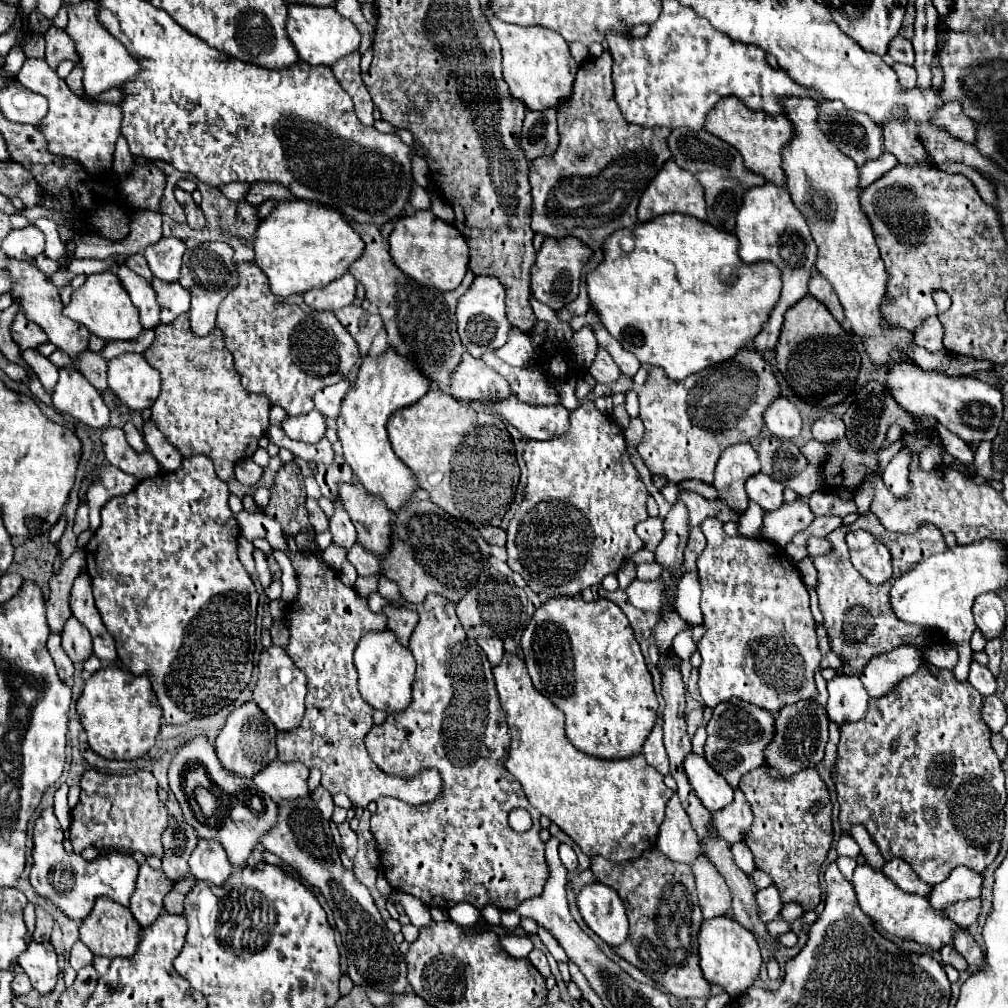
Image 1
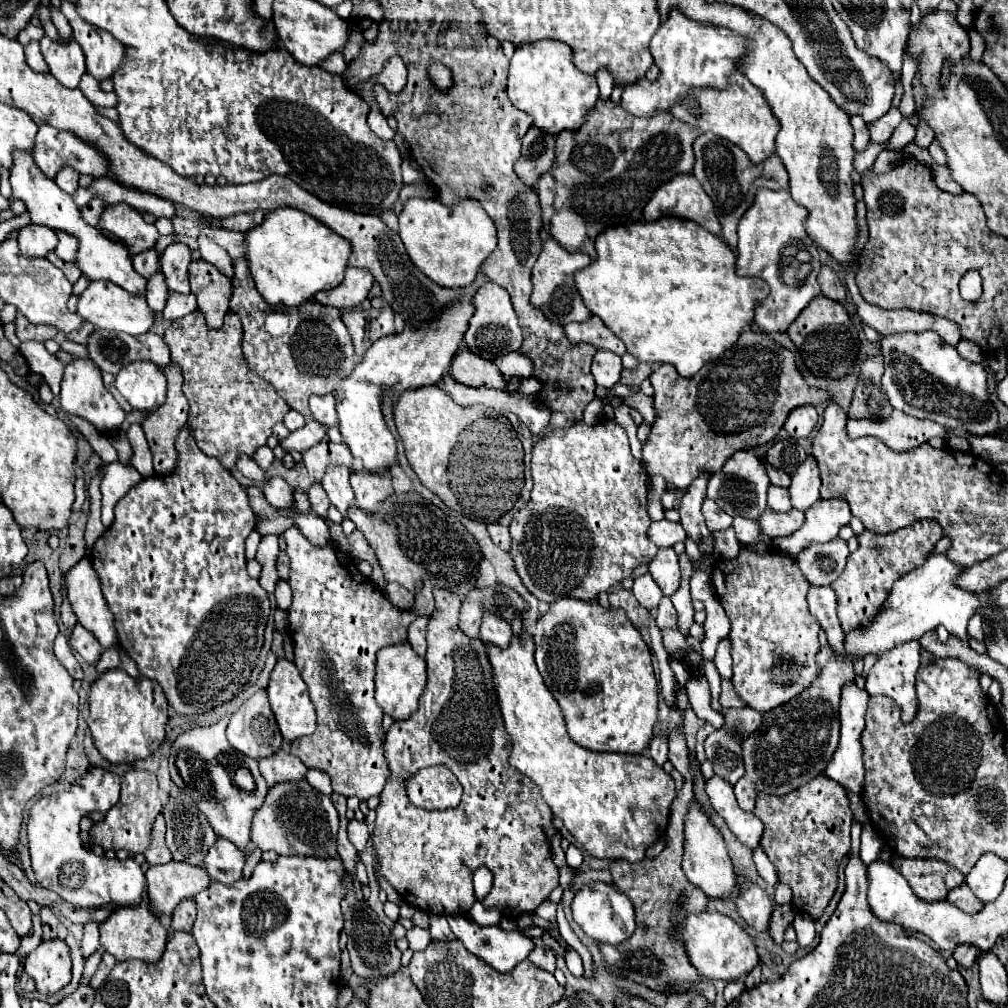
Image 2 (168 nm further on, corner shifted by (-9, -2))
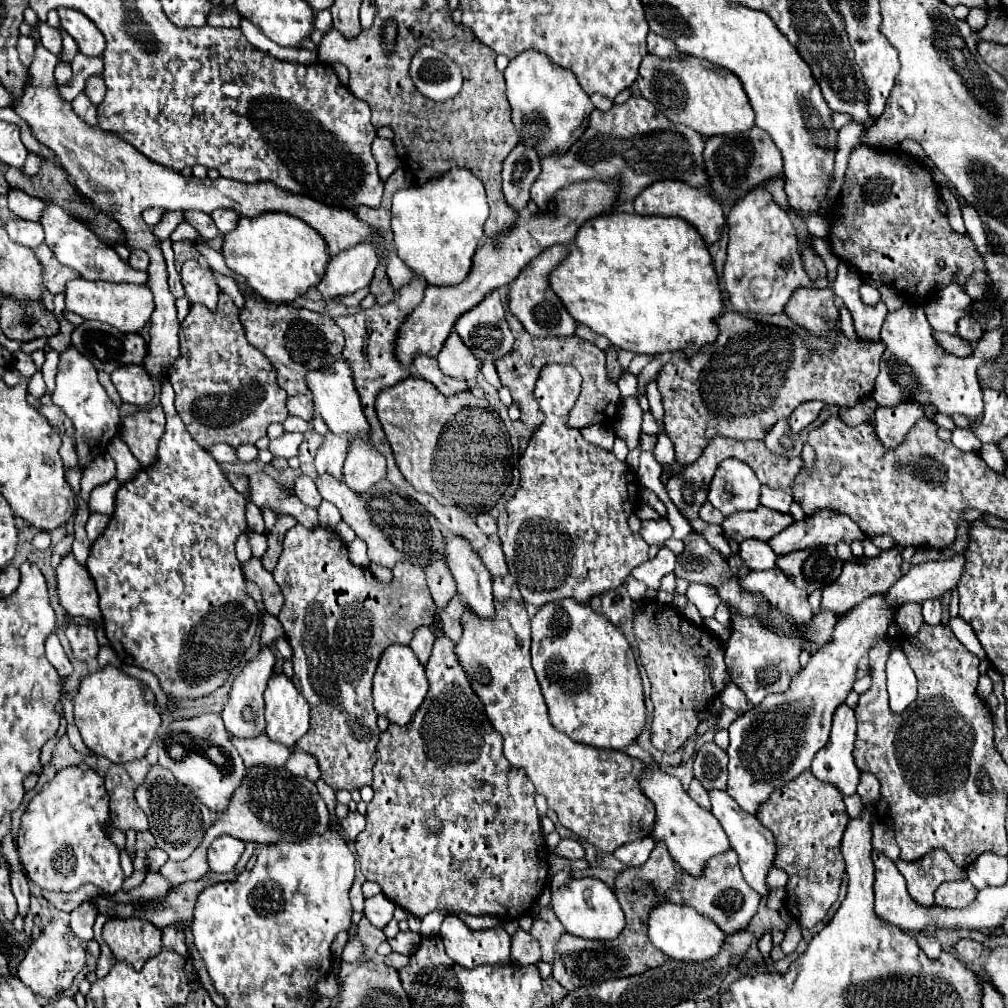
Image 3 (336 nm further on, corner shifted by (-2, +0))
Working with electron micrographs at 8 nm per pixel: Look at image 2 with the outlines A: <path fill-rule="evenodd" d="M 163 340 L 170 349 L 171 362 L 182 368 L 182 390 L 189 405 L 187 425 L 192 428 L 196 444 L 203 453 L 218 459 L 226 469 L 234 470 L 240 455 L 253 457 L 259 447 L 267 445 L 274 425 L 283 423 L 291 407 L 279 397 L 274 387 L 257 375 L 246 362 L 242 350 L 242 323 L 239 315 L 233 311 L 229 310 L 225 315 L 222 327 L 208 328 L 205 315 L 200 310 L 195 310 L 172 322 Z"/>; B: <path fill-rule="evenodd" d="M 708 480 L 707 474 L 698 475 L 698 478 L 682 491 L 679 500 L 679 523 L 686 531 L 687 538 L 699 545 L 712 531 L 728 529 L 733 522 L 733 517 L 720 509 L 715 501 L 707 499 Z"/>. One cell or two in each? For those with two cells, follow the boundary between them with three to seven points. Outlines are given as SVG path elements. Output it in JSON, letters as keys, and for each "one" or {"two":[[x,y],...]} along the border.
{"A":"one","B":{"two":[[706,498],[702,501],[701,512],[705,525],[710,532]]}}

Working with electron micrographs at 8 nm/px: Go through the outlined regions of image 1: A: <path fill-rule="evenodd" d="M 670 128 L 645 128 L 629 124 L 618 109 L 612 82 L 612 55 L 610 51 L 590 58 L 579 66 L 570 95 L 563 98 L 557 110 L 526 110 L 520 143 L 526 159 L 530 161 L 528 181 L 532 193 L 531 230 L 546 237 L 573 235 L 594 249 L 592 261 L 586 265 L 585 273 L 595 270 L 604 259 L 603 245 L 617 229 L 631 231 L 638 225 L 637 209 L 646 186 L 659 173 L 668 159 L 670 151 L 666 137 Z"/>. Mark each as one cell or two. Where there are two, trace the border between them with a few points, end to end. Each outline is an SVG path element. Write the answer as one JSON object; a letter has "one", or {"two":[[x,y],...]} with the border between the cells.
{"A":{"two":[[556,110],[558,144],[552,153],[537,156],[530,162]]}}

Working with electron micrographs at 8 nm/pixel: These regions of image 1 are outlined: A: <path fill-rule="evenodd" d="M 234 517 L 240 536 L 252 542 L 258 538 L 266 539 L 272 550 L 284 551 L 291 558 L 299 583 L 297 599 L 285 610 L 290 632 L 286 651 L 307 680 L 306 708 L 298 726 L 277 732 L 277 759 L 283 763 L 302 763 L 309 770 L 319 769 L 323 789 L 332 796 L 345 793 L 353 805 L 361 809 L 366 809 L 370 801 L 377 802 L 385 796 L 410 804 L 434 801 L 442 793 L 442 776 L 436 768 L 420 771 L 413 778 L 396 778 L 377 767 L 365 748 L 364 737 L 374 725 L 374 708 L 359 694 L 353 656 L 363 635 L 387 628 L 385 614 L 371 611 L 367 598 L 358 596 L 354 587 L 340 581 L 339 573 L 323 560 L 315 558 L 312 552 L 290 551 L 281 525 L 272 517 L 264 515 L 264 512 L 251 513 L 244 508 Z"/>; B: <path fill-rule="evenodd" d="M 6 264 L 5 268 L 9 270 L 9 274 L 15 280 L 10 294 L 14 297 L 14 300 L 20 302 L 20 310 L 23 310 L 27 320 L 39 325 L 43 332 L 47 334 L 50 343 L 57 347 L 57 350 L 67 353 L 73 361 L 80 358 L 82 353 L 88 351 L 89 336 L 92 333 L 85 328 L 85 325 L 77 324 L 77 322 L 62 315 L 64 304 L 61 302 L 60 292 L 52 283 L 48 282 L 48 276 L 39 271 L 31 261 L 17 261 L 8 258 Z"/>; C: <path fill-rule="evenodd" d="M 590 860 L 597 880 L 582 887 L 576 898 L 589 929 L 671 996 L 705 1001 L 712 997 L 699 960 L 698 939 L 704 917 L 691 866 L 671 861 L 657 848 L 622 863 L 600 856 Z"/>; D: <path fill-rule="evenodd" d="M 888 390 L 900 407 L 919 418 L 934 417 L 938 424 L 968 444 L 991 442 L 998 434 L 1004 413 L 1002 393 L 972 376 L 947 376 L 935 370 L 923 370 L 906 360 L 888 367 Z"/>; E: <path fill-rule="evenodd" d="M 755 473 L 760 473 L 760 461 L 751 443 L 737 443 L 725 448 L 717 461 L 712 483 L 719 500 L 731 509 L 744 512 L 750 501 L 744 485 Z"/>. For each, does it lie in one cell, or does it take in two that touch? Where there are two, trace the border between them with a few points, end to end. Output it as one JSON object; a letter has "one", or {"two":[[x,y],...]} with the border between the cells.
{"A":"one","B":"one","C":{"two":[[596,881],[610,886],[625,907],[627,936],[613,948]]},"D":"one","E":"one"}

